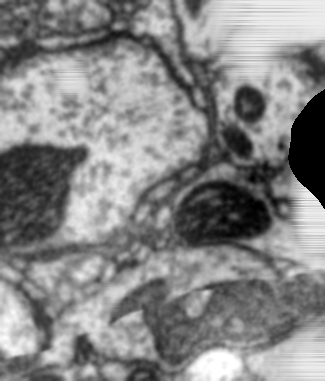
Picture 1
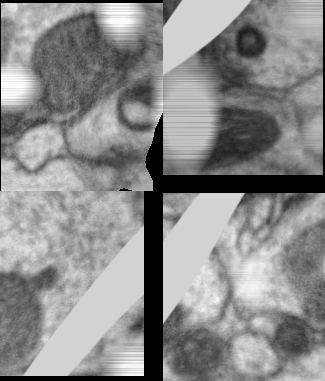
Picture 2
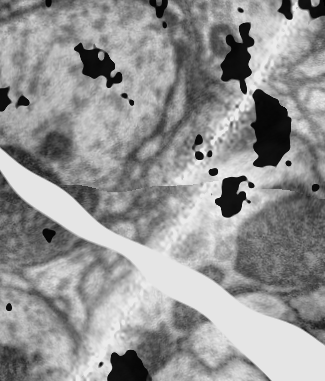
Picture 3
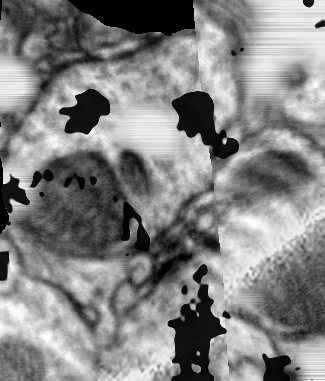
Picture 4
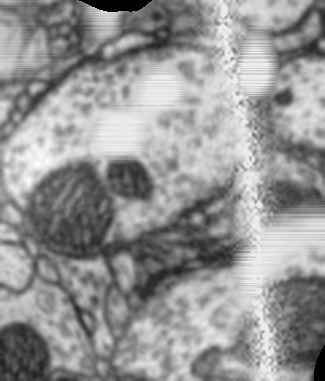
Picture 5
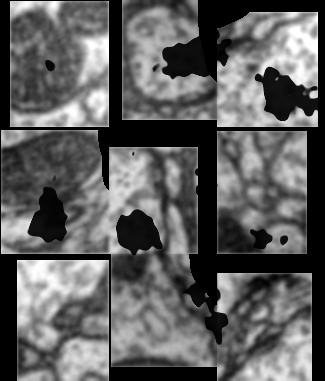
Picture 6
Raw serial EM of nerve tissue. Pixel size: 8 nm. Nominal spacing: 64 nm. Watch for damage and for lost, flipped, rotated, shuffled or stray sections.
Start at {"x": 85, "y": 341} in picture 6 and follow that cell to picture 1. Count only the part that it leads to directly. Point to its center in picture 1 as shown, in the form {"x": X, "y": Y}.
{"x": 210, "y": 370}

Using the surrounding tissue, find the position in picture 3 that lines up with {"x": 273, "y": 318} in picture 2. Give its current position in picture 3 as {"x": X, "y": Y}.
{"x": 131, "y": 342}

